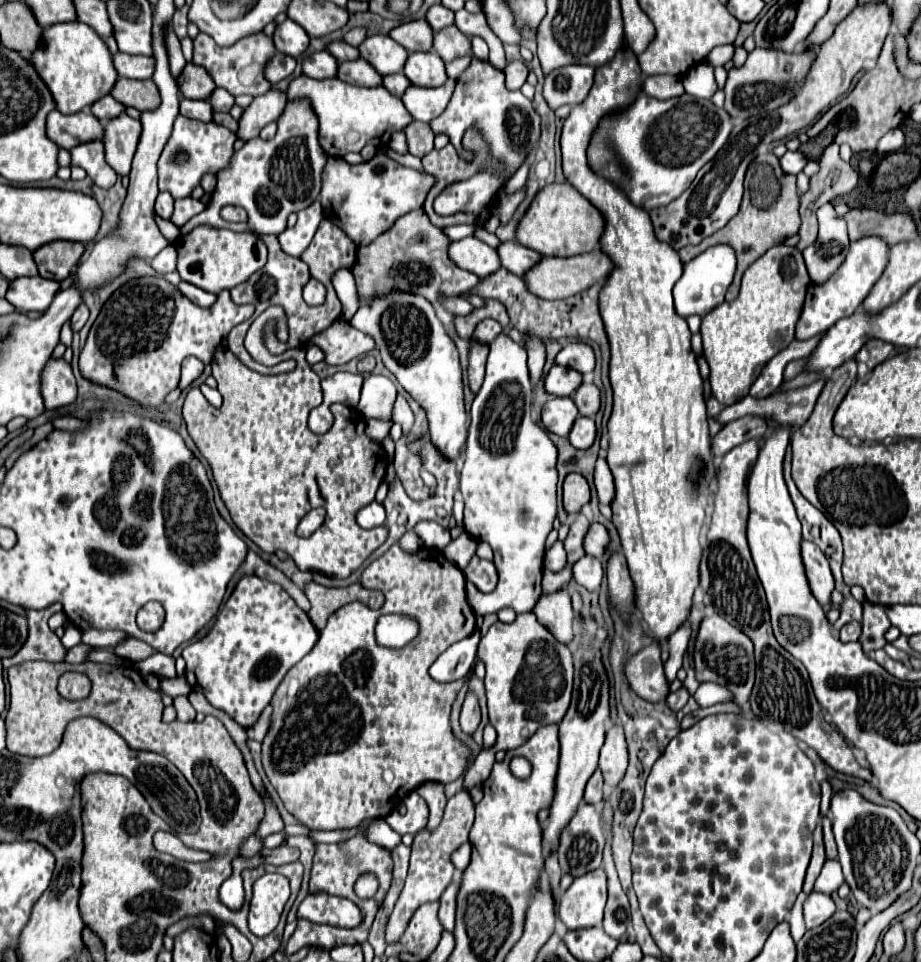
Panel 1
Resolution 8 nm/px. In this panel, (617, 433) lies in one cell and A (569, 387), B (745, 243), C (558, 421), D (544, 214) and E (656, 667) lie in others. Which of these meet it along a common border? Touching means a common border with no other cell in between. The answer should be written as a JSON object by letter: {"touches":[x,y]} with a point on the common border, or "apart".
{"A":"apart","B":{"touches":[679,257]},"C":"apart","D":{"touches":[594,205]},"E":{"touches":[656,639]}}

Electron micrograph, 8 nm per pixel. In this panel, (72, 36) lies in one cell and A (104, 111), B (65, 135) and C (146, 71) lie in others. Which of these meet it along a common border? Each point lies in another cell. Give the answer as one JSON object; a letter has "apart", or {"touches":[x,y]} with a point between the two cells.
{"A":{"touches":[99,99]},"B":{"touches":[71,113]},"C":{"touches":[114,66]}}

